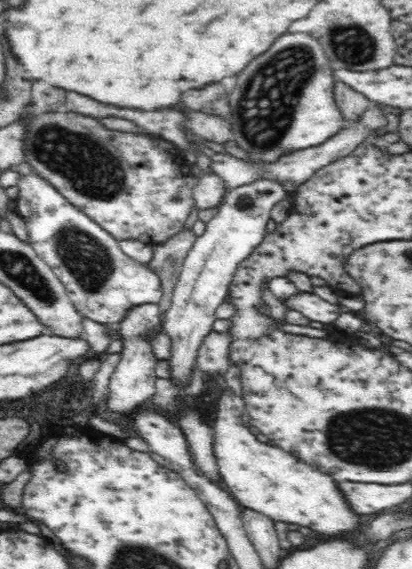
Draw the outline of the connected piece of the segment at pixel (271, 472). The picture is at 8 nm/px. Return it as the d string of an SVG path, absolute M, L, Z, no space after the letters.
M225 388L217 408L212 452L223 482L242 508L265 514L275 522L287 521L309 526L323 534L341 534L357 528L361 516L350 509L331 475L315 470L313 466L270 442L259 442L257 435L249 430L249 424L245 424L241 417L246 410L242 395Z

